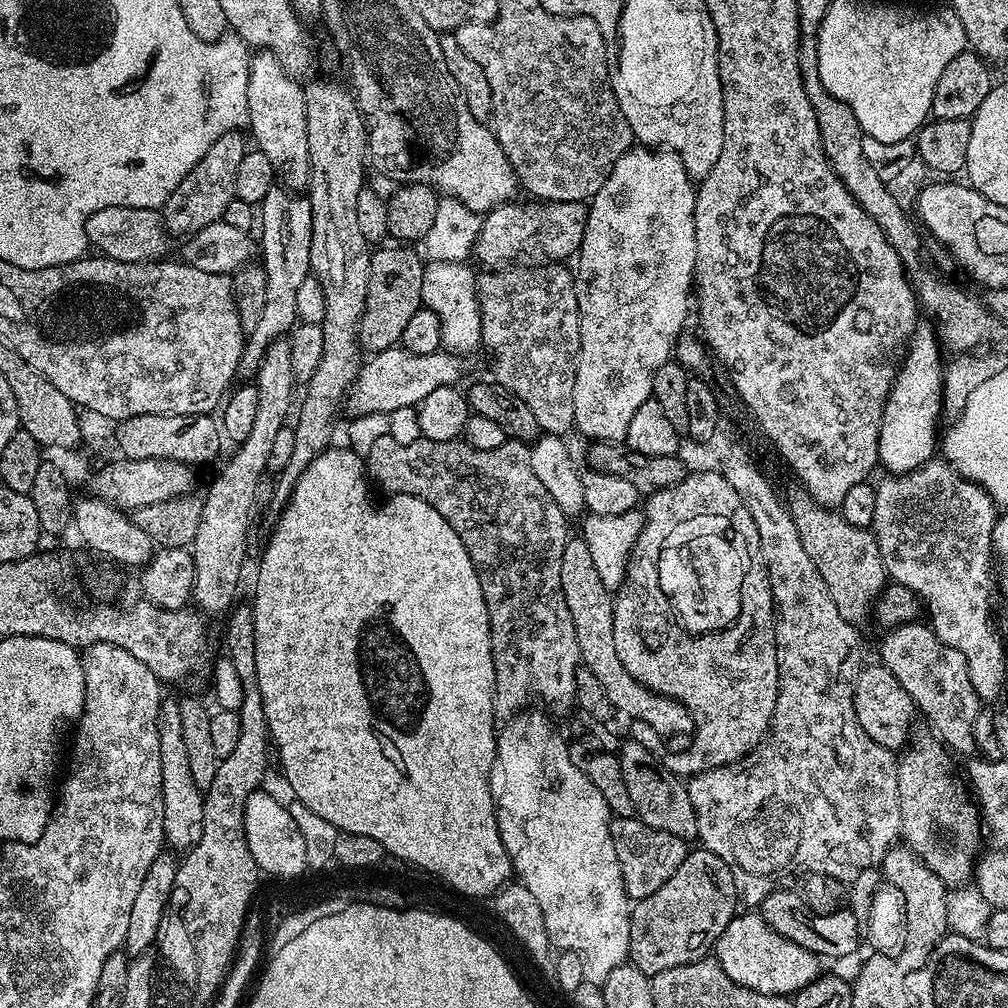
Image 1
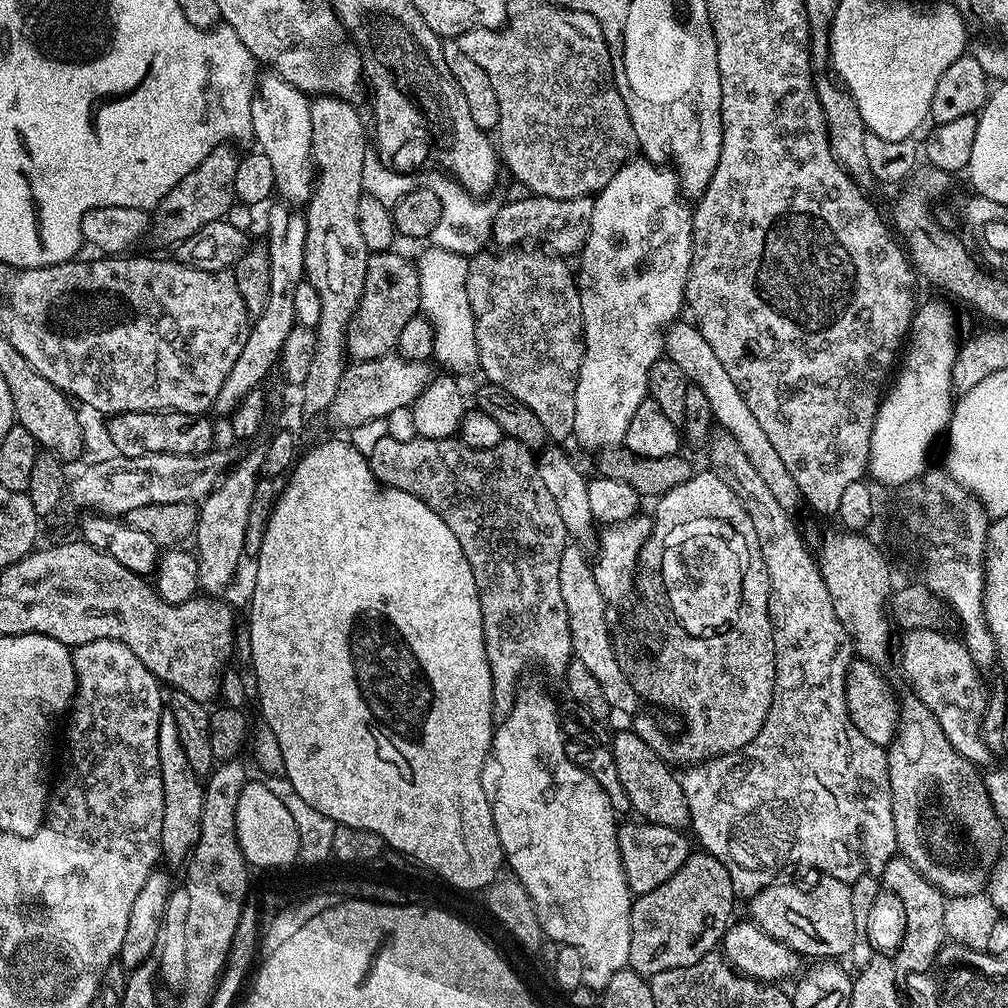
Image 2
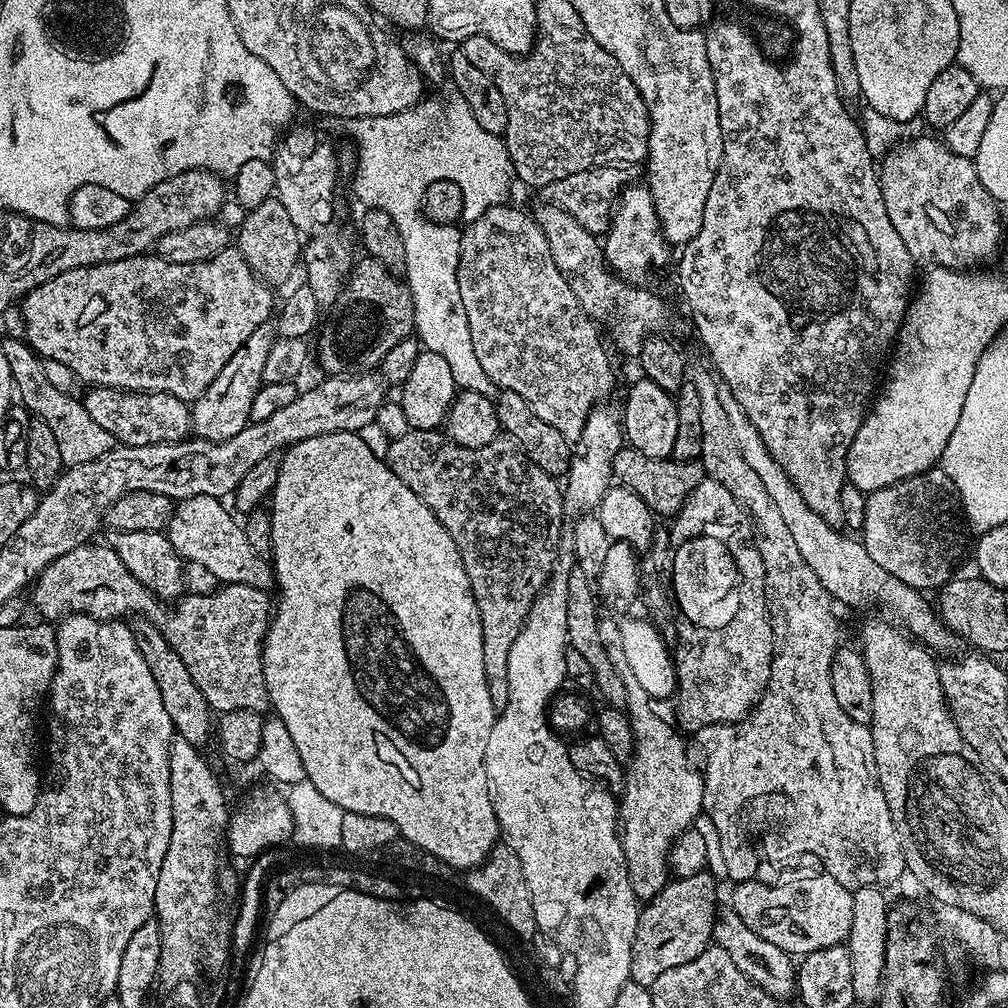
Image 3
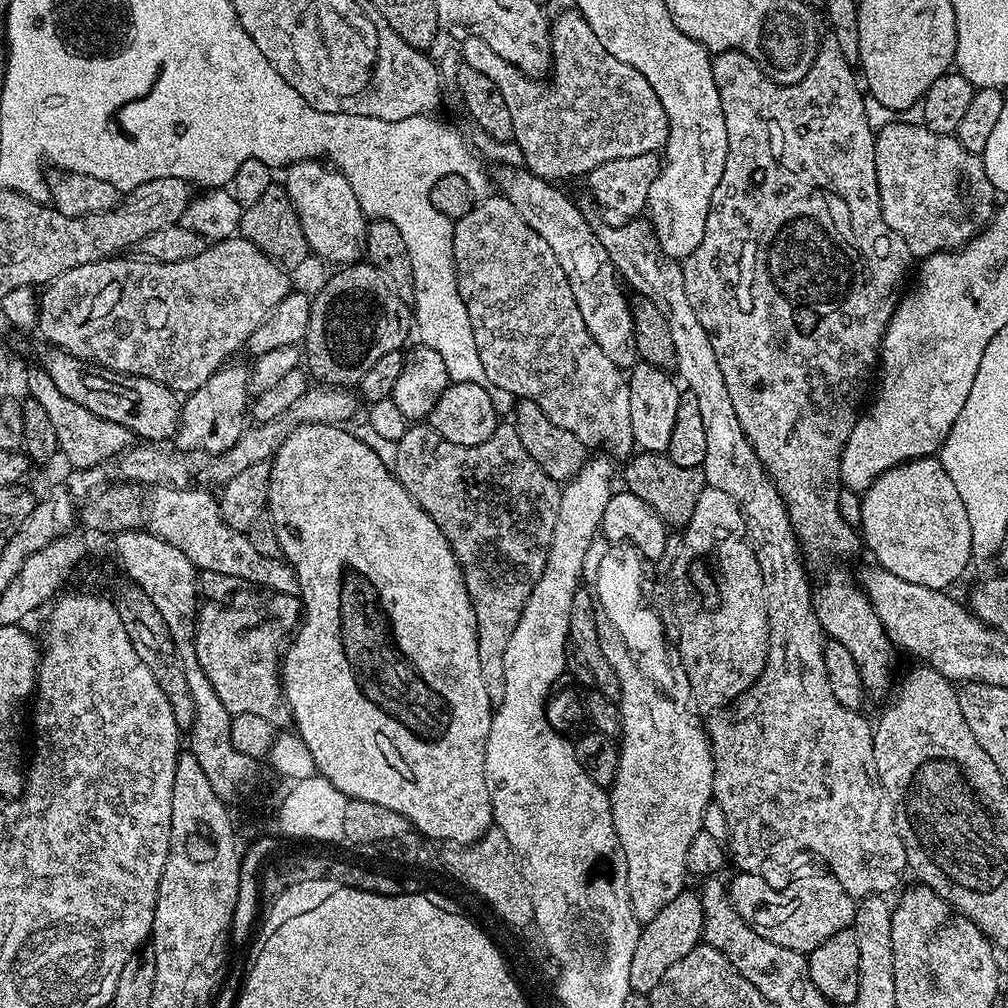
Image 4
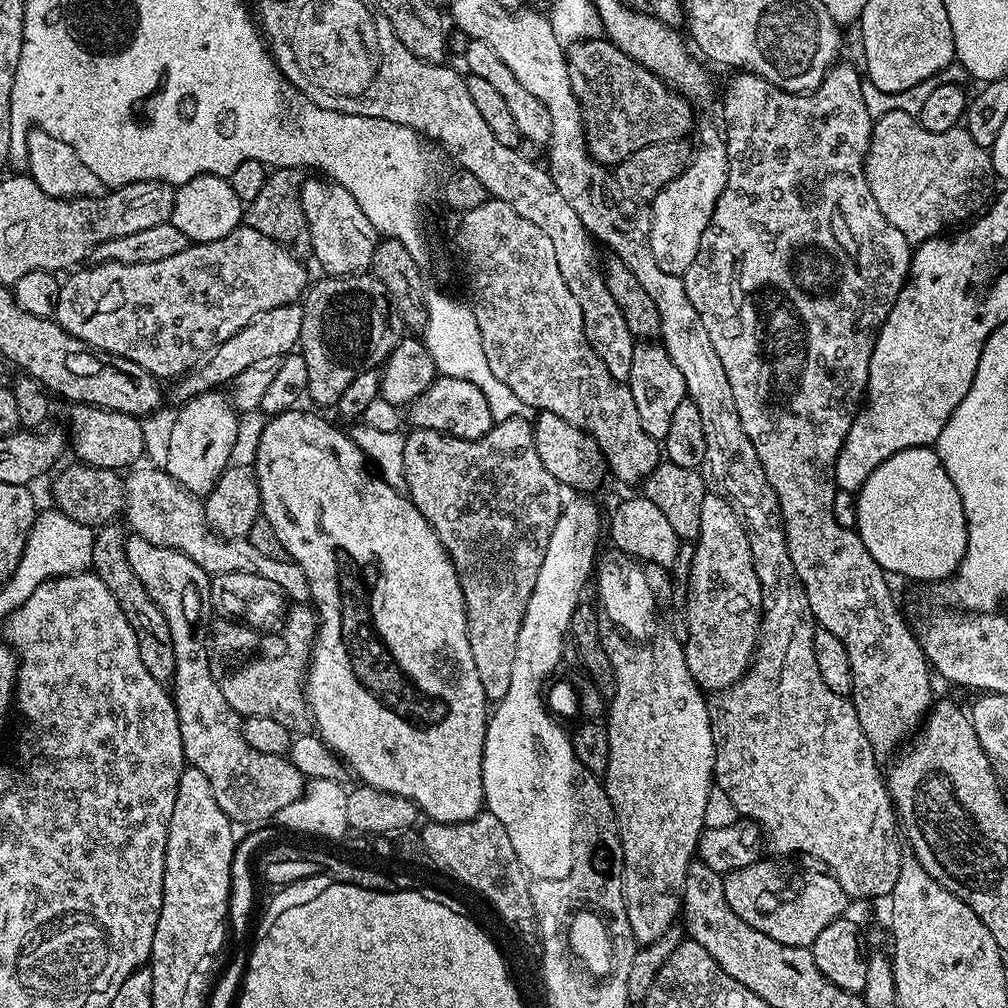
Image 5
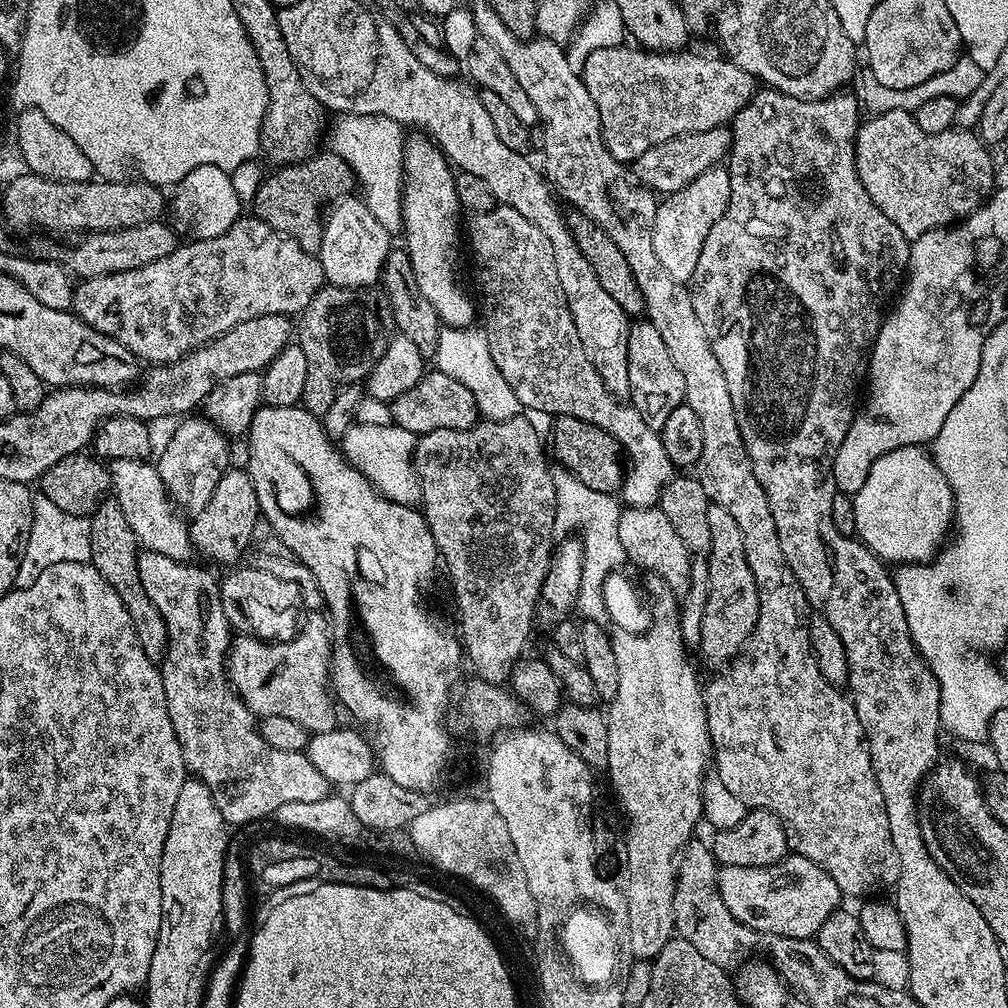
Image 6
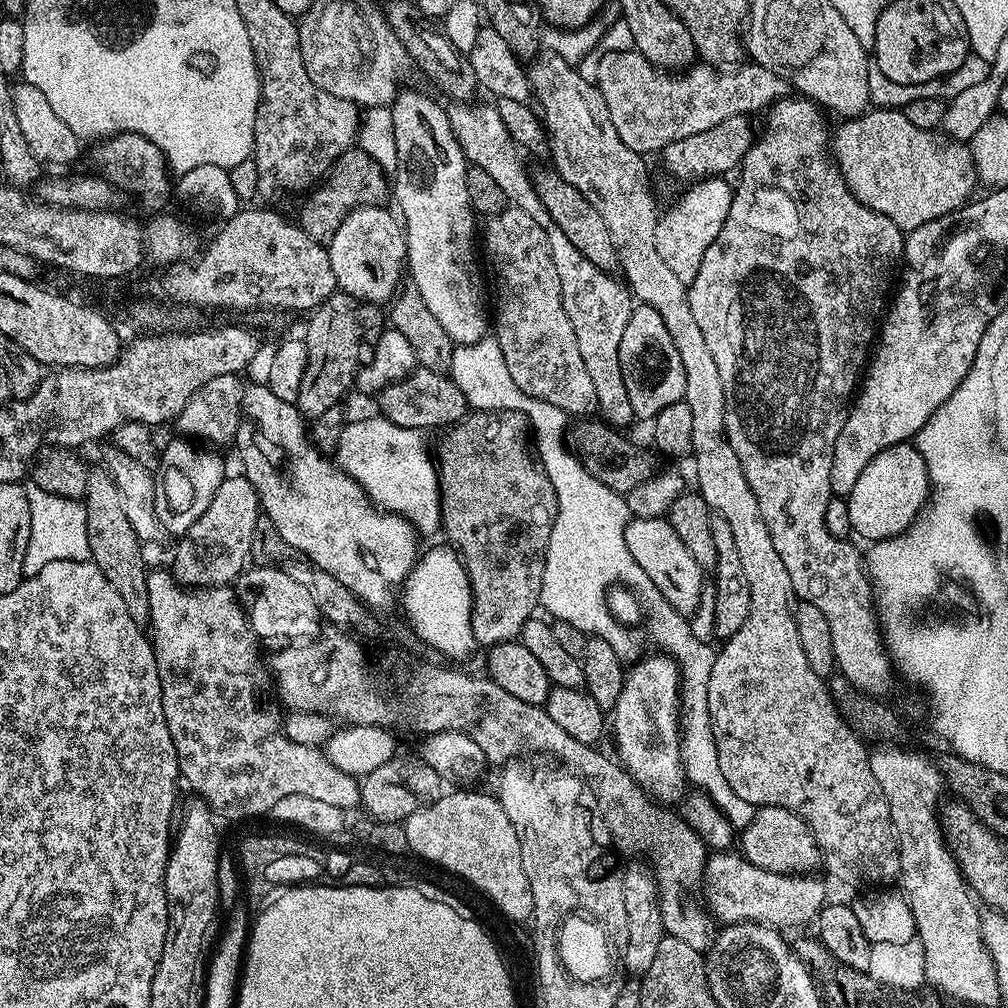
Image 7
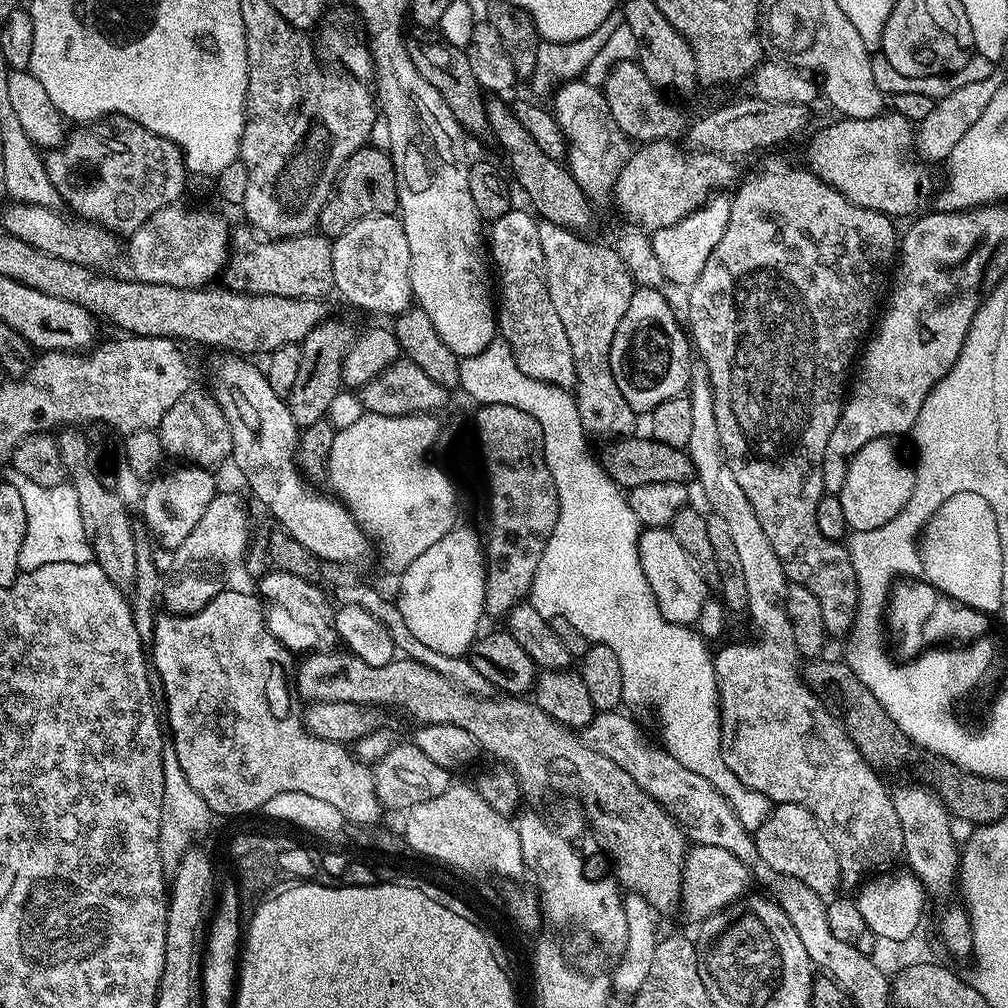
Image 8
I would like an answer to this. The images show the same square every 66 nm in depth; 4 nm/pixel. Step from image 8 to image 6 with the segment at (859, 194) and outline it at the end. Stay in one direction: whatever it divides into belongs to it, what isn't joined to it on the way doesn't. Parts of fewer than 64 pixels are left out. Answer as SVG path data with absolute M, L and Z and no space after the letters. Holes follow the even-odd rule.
M886 110L869 115L856 129L856 169L866 194L902 230L910 242L935 228L946 228L976 211L994 191L996 168L992 165L989 145L972 130L953 130L942 134L926 134L918 127L915 115L906 110Z

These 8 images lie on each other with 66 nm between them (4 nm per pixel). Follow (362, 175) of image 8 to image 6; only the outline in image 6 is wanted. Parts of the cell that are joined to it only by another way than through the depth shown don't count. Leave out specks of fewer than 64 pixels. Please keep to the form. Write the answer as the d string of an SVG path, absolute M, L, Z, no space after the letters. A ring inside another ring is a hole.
M324 151L313 155L303 163L277 167L273 176L272 173L265 175L262 186L258 186L258 194L250 205L251 211L262 222L294 238L294 242L298 242L302 250L313 254L319 253L322 246L324 229L322 209L329 202L335 202L345 194L351 193L348 191L354 188L354 177L350 166L335 152Z

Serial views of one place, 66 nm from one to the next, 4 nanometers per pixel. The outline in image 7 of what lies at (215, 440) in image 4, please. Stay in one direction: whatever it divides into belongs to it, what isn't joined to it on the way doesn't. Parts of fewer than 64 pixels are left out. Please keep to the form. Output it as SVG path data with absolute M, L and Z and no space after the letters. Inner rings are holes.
M175 438L168 445L163 445L158 456L160 472L155 477L154 510L161 529L173 538L179 538L202 518L206 506L210 506L218 486L222 486L226 475L224 460L219 451L209 450L188 438ZM200 447L200 448L199 448ZM205 448L205 449L204 449ZM212 451L212 452L207 452Z

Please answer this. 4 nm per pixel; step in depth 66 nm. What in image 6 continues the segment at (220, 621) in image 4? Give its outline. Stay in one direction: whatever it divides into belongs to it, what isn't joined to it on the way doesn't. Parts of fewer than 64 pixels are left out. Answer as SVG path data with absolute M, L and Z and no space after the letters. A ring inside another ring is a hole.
M320 610L309 611L303 617L297 634L292 640L269 642L258 640L251 634L237 635L232 641L232 647L228 649L226 665L228 679L232 681L237 696L258 718L265 716L290 718L290 722L298 722L298 726L307 729L310 734L330 731L338 724L336 721L338 708L334 703L334 693L330 687L333 643L334 632L330 627L329 617Z

